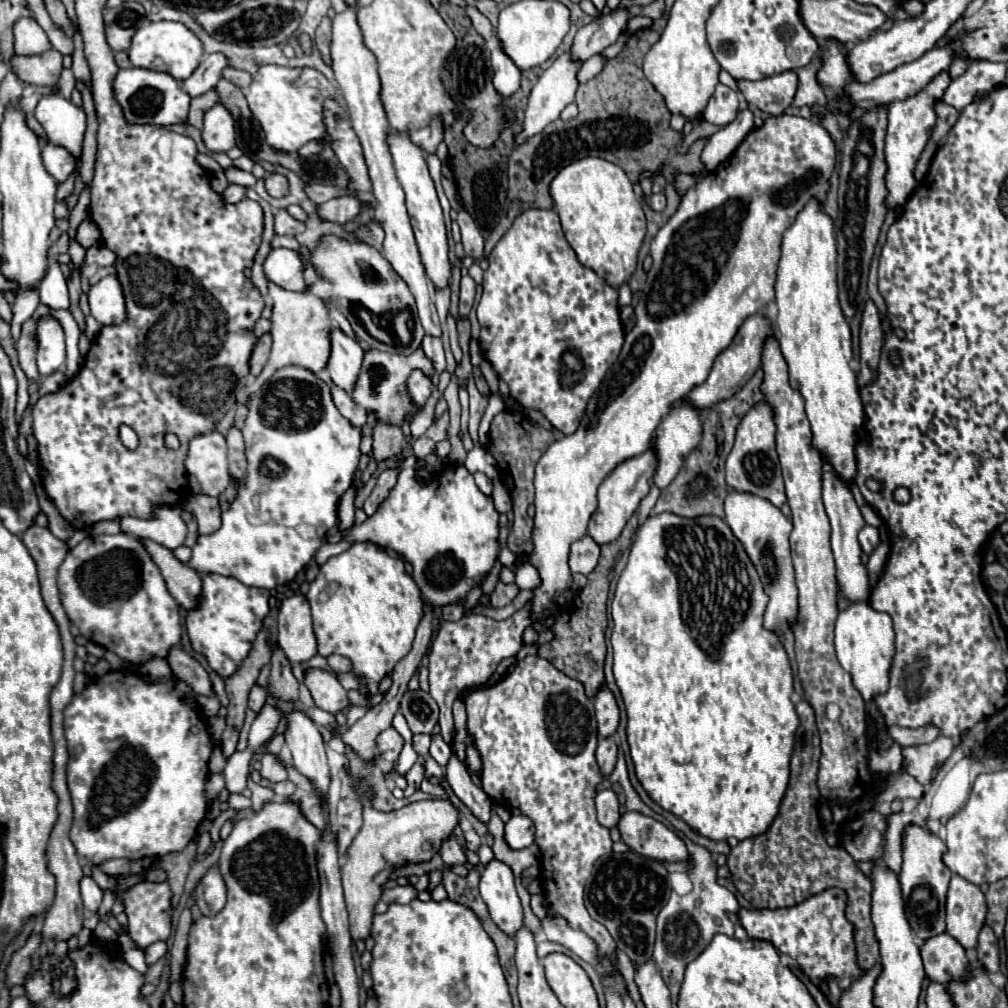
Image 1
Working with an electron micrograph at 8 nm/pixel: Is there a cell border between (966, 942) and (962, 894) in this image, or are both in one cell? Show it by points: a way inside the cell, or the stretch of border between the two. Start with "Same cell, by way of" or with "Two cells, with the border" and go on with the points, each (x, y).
Same cell, by way of (964, 918)

